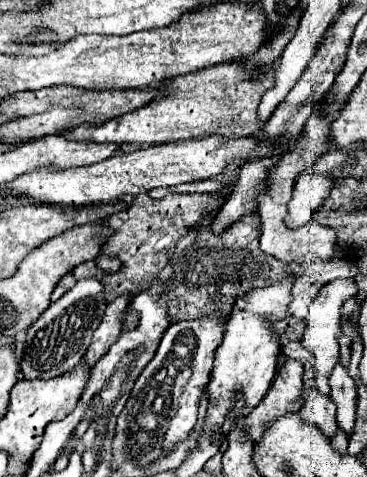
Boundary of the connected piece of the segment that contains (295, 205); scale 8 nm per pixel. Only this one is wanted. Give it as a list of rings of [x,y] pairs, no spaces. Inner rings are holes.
[[[311,167],[301,171],[293,185],[293,197],[287,205],[289,215],[285,219],[287,229],[305,227],[319,205],[329,197],[335,187],[335,177],[331,173],[313,173]]]

